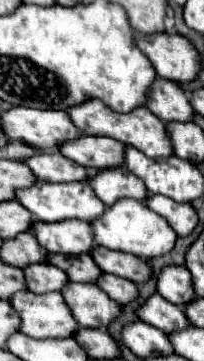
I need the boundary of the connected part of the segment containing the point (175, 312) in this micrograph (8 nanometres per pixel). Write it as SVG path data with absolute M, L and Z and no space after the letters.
M153 294L145 306L139 308L139 318L167 334L177 332L179 328L187 328L187 316L183 316L183 308L167 302L159 294Z

